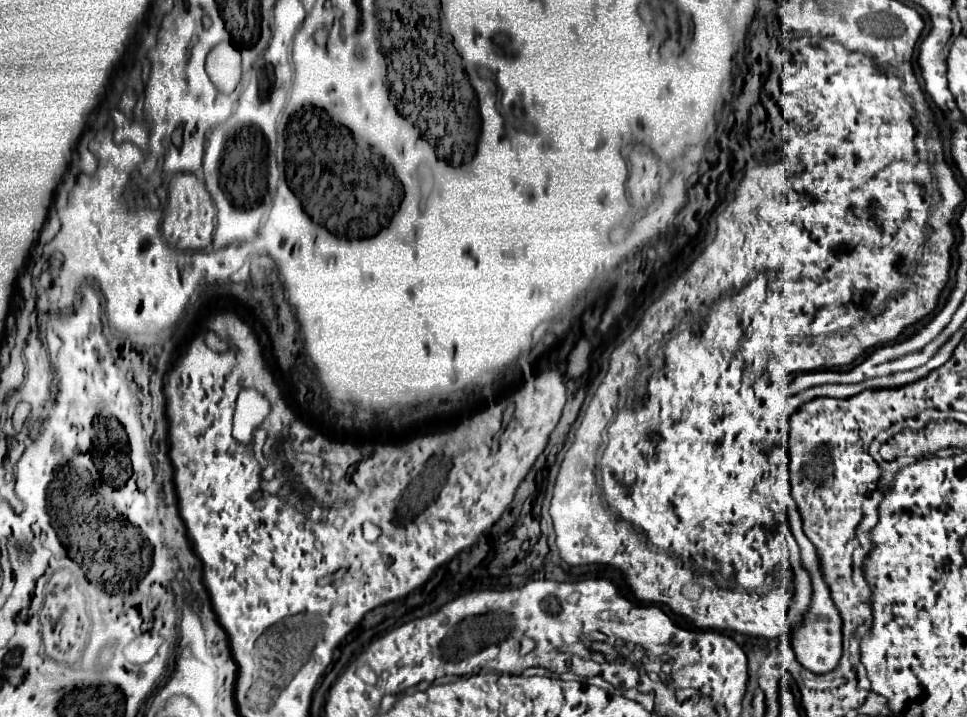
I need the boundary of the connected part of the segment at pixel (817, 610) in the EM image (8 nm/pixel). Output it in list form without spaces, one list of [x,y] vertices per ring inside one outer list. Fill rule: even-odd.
[[[787,496],[787,512],[789,512],[789,520],[791,520],[791,530],[799,542],[799,548],[801,548],[801,560],[803,560],[803,566],[805,570],[811,574],[811,582],[813,582],[813,598],[811,598],[811,608],[809,608],[809,614],[805,616],[805,622],[799,630],[795,630],[795,640],[793,640],[793,648],[795,648],[795,654],[797,654],[797,660],[807,668],[811,670],[813,674],[827,674],[831,670],[837,668],[839,660],[841,660],[841,654],[843,654],[843,634],[841,634],[841,614],[839,610],[835,608],[835,604],[831,602],[831,592],[829,592],[829,586],[823,578],[823,572],[821,572],[821,562],[819,562],[819,554],[817,554],[817,548],[811,544],[811,540],[805,536],[803,532],[803,522],[801,522],[801,516],[799,516],[799,510],[797,510],[797,504],[791,496]]]

